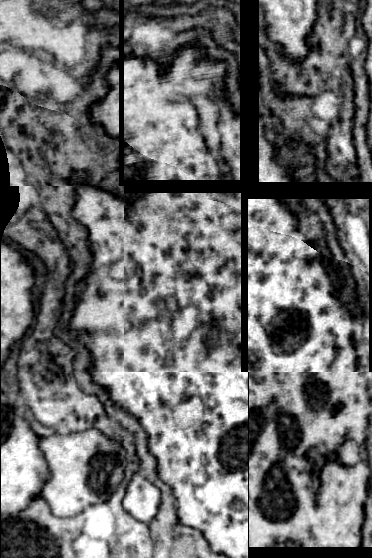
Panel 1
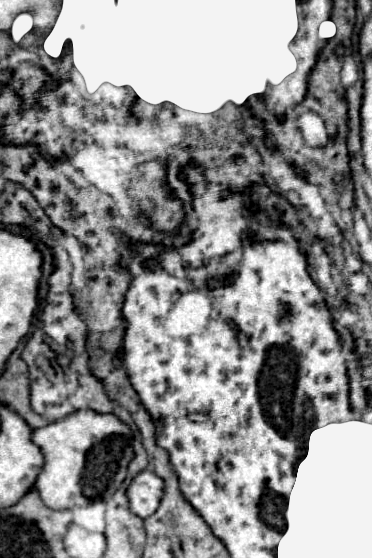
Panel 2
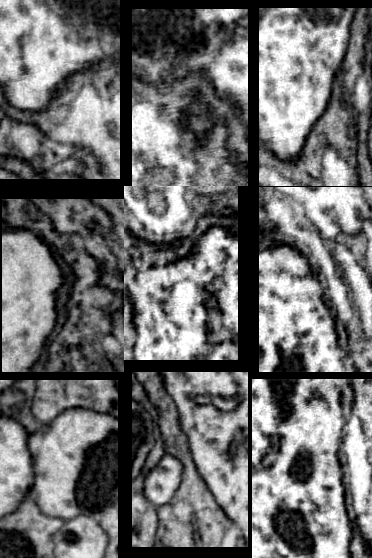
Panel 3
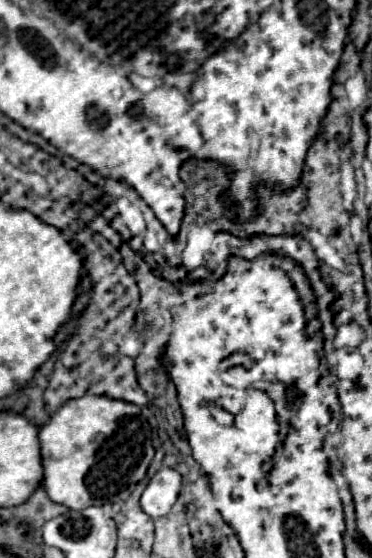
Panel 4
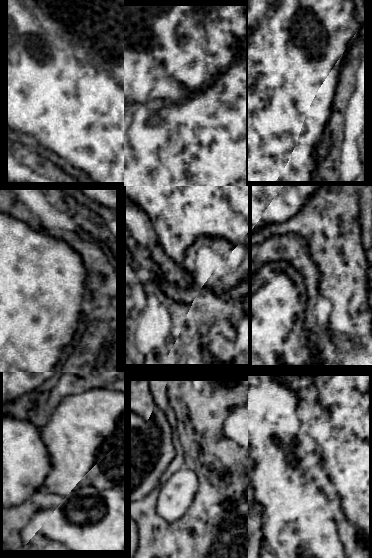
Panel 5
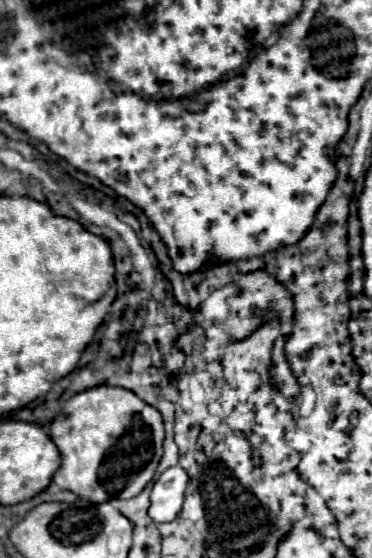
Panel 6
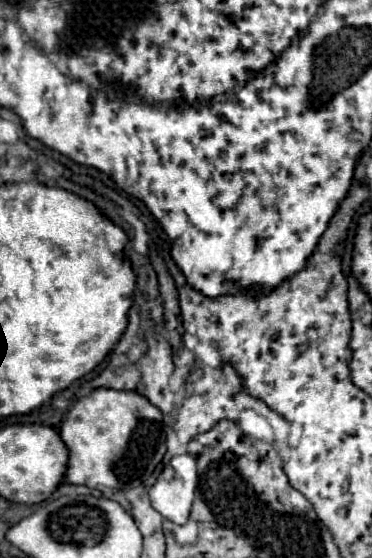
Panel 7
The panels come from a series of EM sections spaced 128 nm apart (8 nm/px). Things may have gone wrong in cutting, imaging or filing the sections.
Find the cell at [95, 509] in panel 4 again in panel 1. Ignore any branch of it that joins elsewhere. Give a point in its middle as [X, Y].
[87, 550]

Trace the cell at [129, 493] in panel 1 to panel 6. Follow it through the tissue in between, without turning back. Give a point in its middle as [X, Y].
[168, 494]

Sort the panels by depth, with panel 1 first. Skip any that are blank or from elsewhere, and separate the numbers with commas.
1, 2, 3, 4, 5, 6, 7

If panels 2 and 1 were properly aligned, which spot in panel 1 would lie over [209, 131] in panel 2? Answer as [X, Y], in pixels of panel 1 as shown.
[191, 119]

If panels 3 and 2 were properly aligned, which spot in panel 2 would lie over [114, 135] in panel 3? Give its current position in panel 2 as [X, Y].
[118, 143]

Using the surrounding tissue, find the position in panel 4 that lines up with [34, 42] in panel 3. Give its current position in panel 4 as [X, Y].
[38, 50]

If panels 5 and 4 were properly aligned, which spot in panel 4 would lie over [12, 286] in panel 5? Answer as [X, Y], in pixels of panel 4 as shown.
[26, 274]

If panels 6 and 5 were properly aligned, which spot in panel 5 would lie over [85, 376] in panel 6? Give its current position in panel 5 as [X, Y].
[82, 376]

